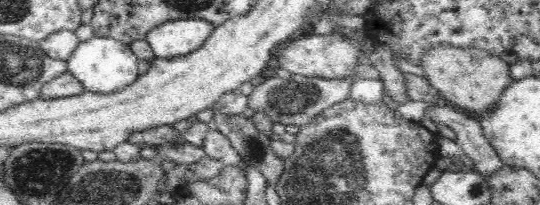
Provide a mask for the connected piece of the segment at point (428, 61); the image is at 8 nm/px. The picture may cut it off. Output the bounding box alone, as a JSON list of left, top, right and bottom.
[419,43,514,115]

